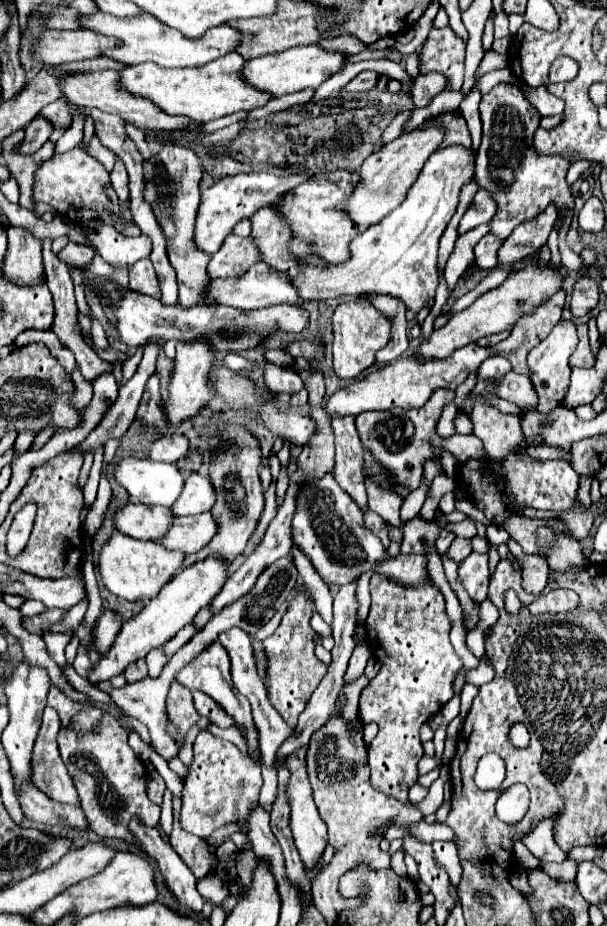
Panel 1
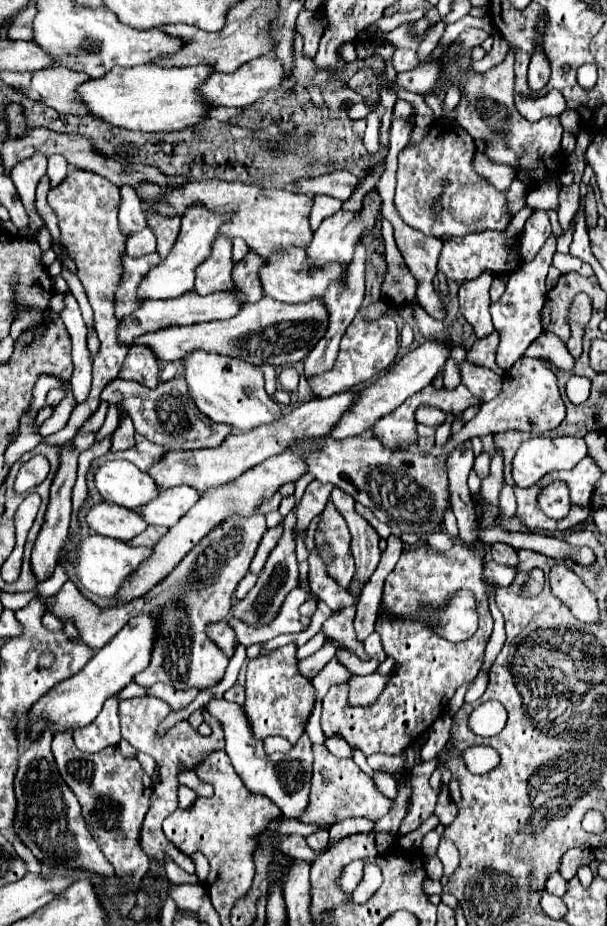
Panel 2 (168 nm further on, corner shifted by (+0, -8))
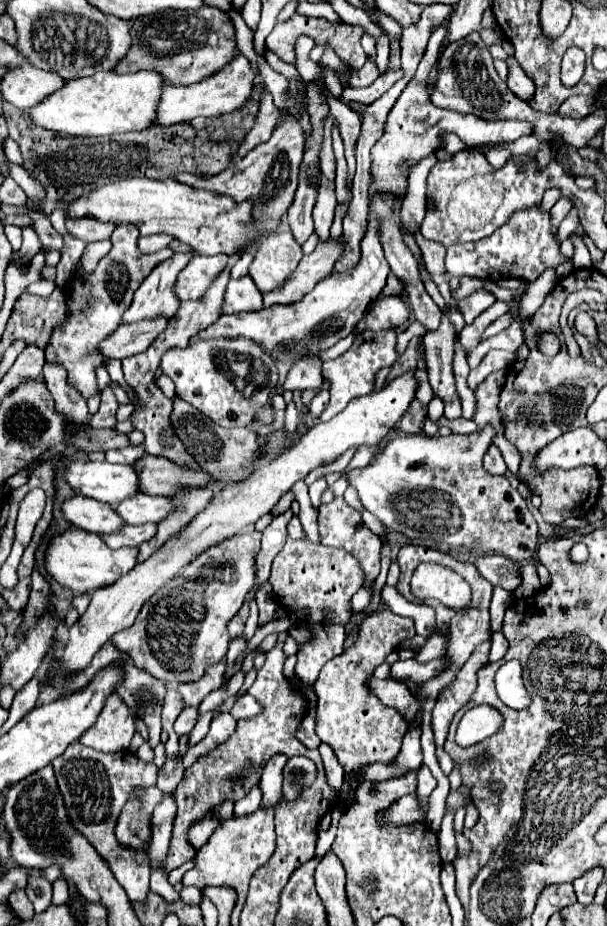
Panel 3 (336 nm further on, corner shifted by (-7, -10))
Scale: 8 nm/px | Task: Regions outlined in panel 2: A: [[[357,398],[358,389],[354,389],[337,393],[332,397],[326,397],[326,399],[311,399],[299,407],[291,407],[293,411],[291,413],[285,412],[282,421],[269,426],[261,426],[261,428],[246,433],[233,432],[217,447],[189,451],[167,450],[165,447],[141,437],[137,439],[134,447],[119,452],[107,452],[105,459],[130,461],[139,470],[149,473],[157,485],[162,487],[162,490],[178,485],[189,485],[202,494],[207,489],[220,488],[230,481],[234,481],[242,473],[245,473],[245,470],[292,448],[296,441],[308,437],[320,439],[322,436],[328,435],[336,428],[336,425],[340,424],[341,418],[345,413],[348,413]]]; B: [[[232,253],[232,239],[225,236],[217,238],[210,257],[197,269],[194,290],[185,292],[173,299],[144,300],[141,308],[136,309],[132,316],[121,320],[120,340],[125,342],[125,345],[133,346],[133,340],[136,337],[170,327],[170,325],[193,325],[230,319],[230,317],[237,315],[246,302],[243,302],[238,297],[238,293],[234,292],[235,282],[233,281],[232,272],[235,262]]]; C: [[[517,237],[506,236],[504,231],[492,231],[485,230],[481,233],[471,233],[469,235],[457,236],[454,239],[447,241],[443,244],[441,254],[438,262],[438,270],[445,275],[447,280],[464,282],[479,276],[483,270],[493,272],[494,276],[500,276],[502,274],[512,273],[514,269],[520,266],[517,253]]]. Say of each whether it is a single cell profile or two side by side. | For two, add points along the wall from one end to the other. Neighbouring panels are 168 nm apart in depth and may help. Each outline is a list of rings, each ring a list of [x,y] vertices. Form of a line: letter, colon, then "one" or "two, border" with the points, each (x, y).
A: two, border (168, 450), (163, 458), (146, 472)
B: two, border (194, 289), (203, 295), (209, 292), (233, 290)
C: one

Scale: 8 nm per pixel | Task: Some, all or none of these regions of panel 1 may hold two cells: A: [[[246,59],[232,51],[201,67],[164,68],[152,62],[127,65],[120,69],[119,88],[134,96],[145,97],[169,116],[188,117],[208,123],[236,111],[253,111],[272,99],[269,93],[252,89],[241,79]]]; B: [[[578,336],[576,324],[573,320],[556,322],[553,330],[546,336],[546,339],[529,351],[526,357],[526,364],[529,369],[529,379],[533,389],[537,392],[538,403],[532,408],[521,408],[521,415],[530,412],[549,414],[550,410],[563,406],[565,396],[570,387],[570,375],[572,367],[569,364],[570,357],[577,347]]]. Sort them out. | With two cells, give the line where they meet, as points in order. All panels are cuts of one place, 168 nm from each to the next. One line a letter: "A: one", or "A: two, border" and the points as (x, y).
A: one
B: one

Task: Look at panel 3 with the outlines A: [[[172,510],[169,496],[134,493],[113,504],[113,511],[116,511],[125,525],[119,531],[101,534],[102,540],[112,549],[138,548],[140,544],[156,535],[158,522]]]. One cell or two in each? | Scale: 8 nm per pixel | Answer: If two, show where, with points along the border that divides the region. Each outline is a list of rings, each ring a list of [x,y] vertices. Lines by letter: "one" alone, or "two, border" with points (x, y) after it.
A: two, border (125, 524), (137, 525), (145, 522), (156, 524)

